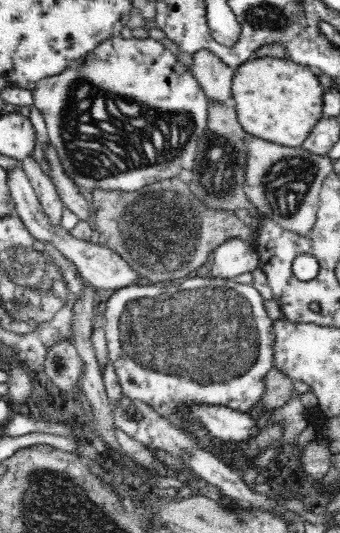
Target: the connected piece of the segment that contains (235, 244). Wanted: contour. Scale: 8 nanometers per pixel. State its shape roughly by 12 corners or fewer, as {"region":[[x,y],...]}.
{"region":[[233,238],[213,253],[213,278],[234,279],[258,267],[257,253]]}

